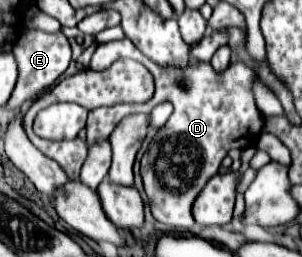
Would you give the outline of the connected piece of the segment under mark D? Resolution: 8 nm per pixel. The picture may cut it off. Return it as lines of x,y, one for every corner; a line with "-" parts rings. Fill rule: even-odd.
128,38
98,44
90,68
104,70
118,58
132,58
144,64
150,74
154,76
156,90
154,96
144,104
120,104
108,108
96,108
88,114
88,142
98,142
110,136
114,126
128,114
134,112
150,112
158,102
170,100
174,104
174,112
168,122
158,130
146,156
142,158
142,182
144,192
150,202
152,216
170,226
190,230
194,226
192,218
192,202
204,188
204,184
218,172
224,156
233,148
248,148
255,143
264,118
258,110
254,96
252,96
252,78
256,74
254,66
248,62
232,62
222,76
212,70
210,64
198,62
196,66
186,68
162,68
156,62
148,60
-
230,82
230,84
228,84

